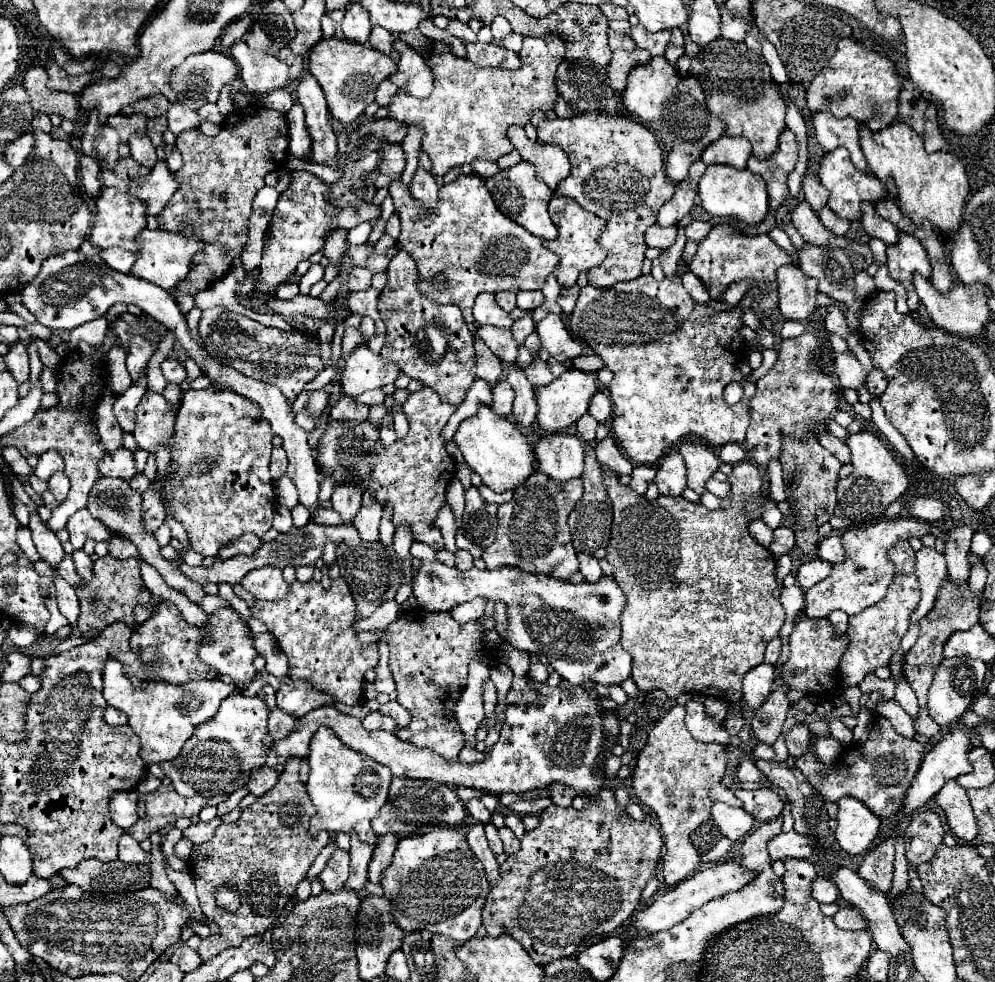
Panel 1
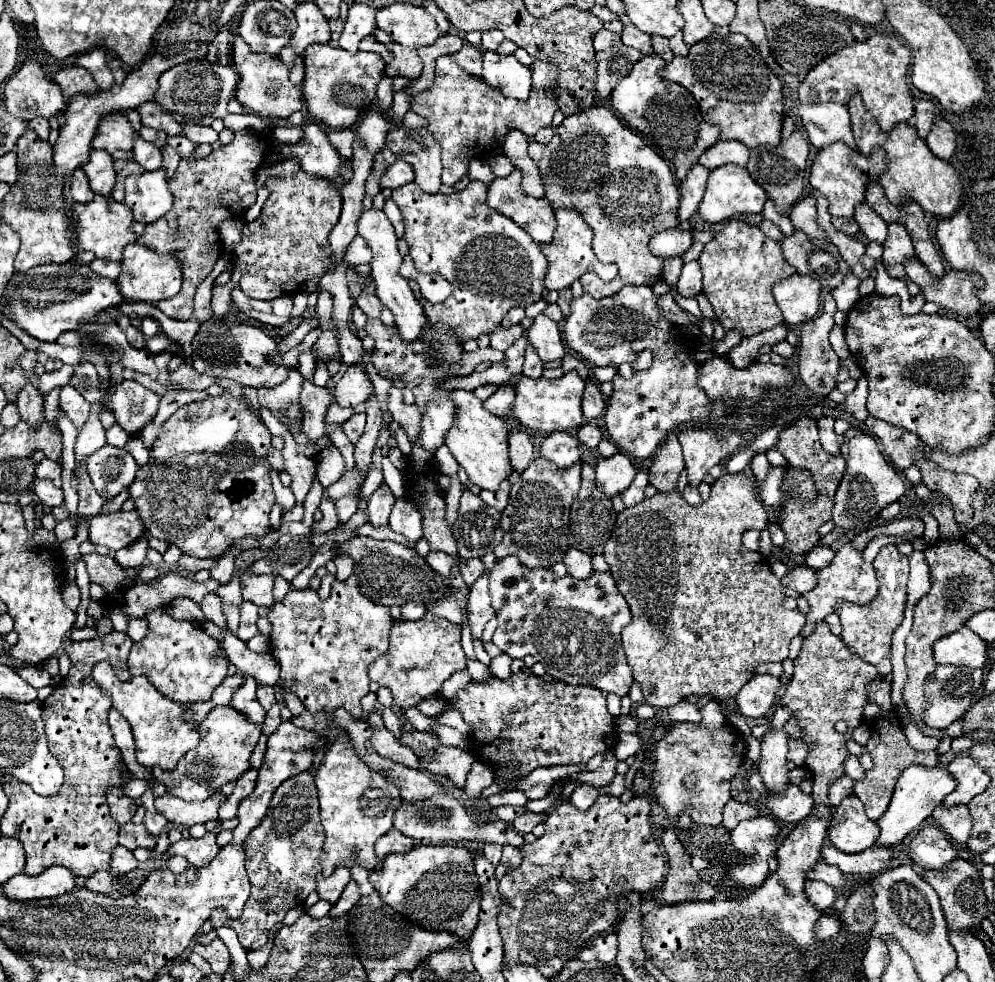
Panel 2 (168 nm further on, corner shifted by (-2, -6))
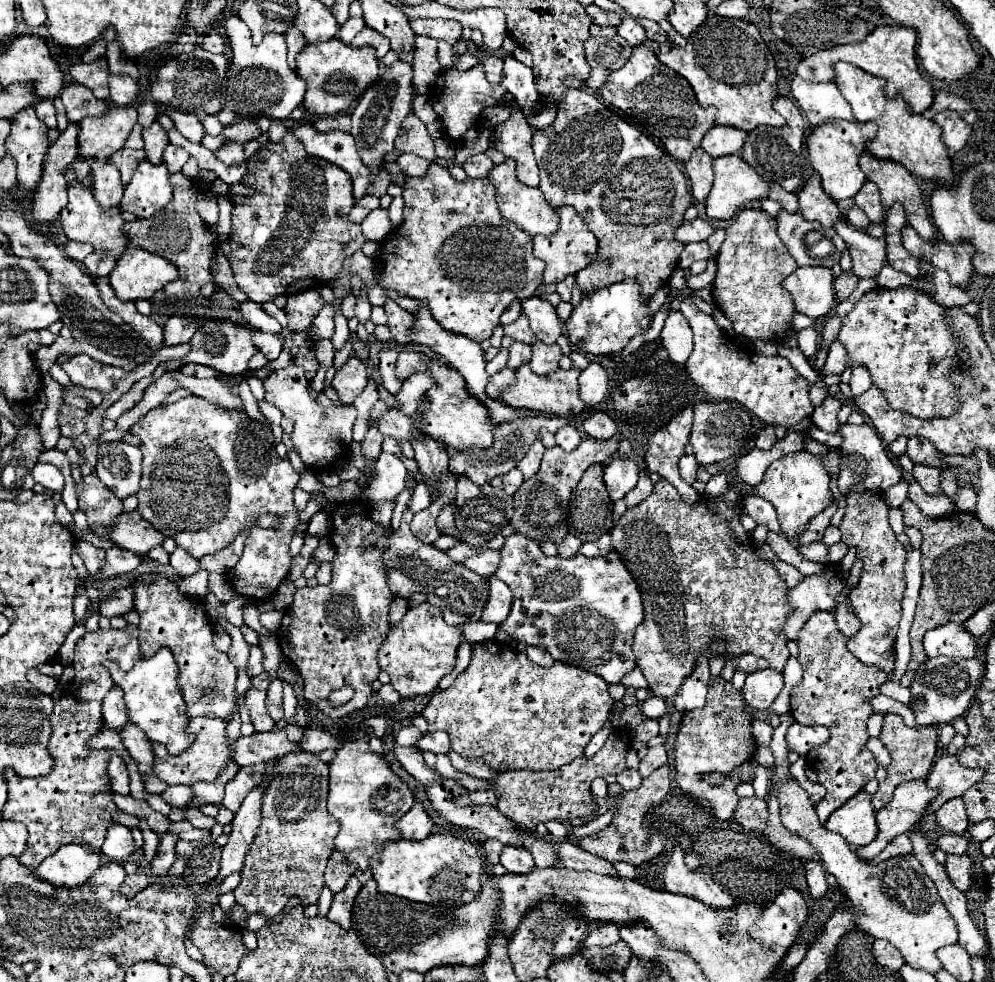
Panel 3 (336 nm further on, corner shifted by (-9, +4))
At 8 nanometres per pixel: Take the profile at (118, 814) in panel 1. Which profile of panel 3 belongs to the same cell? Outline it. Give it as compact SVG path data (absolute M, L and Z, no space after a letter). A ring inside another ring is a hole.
M108 749L108 775L112 781L112 791L120 793L120 795L130 795L130 779L128 779L128 771L126 771L126 763L122 761L122 757L114 751Z

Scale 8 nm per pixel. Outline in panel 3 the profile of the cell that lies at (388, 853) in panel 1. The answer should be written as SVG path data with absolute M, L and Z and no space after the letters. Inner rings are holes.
M416 803L400 821L398 821L398 829L402 833L404 839L414 839L414 841L420 841L420 839L426 839L432 831L434 823L432 819L426 815L422 803Z

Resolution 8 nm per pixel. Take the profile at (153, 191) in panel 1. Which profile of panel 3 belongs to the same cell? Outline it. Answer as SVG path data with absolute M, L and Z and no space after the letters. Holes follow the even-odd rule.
M140 161L134 171L132 181L124 189L122 211L136 217L152 217L172 199L172 187L168 183L168 169L164 163L152 165L150 161Z

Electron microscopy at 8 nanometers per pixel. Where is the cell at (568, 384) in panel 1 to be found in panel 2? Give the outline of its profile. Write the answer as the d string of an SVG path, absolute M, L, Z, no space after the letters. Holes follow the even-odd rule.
M569 371L559 379L529 379L521 377L521 381L515 385L515 403L511 409L511 417L515 417L523 427L537 429L545 433L553 431L573 431L579 429L585 423L583 411L581 411L581 399L585 393L585 381L577 375L577 371Z

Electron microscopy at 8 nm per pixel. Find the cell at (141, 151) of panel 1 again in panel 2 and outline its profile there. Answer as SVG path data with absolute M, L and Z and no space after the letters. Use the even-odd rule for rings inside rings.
M137 137L133 147L133 161L137 161L145 171L157 171L161 167L161 149Z

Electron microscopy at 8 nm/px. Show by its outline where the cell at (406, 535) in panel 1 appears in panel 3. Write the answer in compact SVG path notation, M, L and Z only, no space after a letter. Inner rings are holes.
M418 483L416 489L414 489L414 493L412 493L410 511L412 511L412 513L418 513L418 511L426 509L430 503L432 503L432 499L430 499L430 493L428 493L426 485L424 485L424 483Z

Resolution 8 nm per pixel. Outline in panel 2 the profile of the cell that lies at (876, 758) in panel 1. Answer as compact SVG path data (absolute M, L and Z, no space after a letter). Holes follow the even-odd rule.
M873 679L867 687L867 697L871 703L879 705L881 713L879 717L875 719L873 727L871 727L871 737L867 741L867 751L871 753L873 757L873 769L865 771L865 779L861 781L855 781L853 785L853 793L863 801L865 805L865 813L869 819L877 821L885 809L889 807L889 801L891 801L891 795L893 795L893 789L895 789L895 783L901 775L901 771L905 771L909 765L937 765L939 763L939 755L935 751L925 751L925 753L919 753L919 751L913 751L909 745L907 745L907 739L903 735L903 729L901 729L901 721L899 721L899 715L891 703L891 685L889 681L885 679Z

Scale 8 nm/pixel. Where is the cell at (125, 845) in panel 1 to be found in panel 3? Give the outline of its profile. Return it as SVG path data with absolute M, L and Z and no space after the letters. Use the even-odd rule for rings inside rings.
M112 823L108 827L104 845L102 845L102 853L106 855L106 859L110 861L122 861L126 857L130 857L134 853L134 841L132 841L132 833L128 827Z

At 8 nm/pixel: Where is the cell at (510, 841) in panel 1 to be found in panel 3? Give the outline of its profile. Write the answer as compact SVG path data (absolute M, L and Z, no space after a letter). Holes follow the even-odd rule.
M504 847L500 853L500 865L510 873L530 873L536 865L528 849Z

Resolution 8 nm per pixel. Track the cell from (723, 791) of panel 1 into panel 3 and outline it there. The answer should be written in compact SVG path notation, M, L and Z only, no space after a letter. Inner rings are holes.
M758 797L740 799L736 809L734 809L732 819L738 825L744 825L746 831L762 833L766 821L768 821L768 803L764 799L758 799Z

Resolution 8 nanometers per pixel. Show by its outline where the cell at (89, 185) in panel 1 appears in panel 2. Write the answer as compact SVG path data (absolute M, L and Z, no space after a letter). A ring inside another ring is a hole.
M77 169L71 175L71 195L73 195L73 199L77 203L87 203L87 201L91 201L95 197L95 193L89 187L89 179L87 179L83 169Z

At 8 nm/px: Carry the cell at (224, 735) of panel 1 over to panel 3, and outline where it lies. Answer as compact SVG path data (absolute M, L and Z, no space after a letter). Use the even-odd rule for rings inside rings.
M196 717L186 725L186 733L194 735L194 743L180 755L172 757L160 743L152 743L154 751L154 775L168 785L194 785L198 781L214 781L220 775L220 769L232 761L232 749L226 739L226 723L220 719Z

